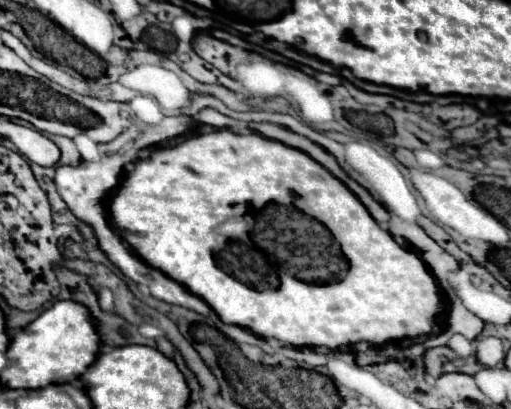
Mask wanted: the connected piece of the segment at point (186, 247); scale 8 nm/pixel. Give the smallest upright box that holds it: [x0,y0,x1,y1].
[107,130,447,350]

